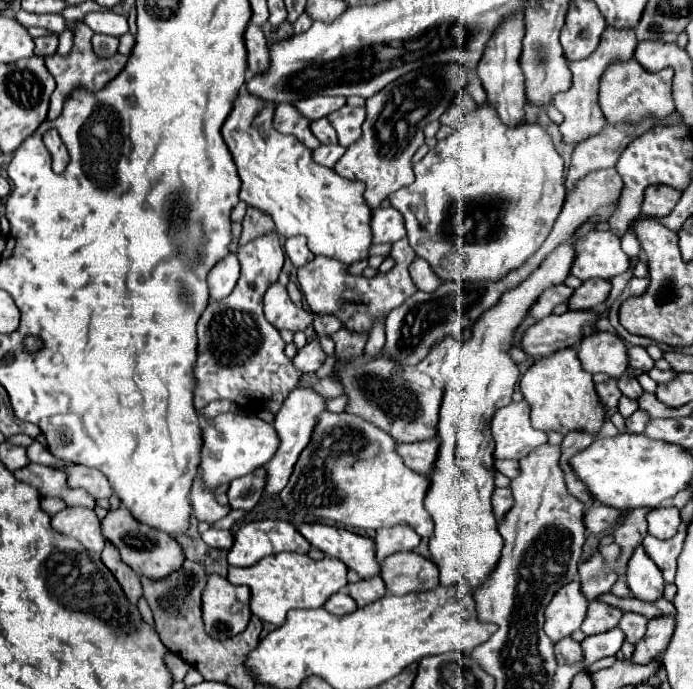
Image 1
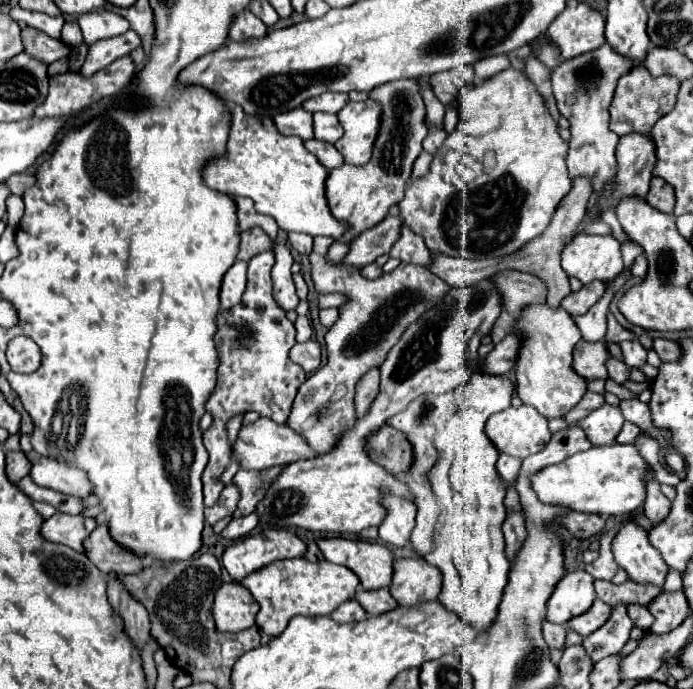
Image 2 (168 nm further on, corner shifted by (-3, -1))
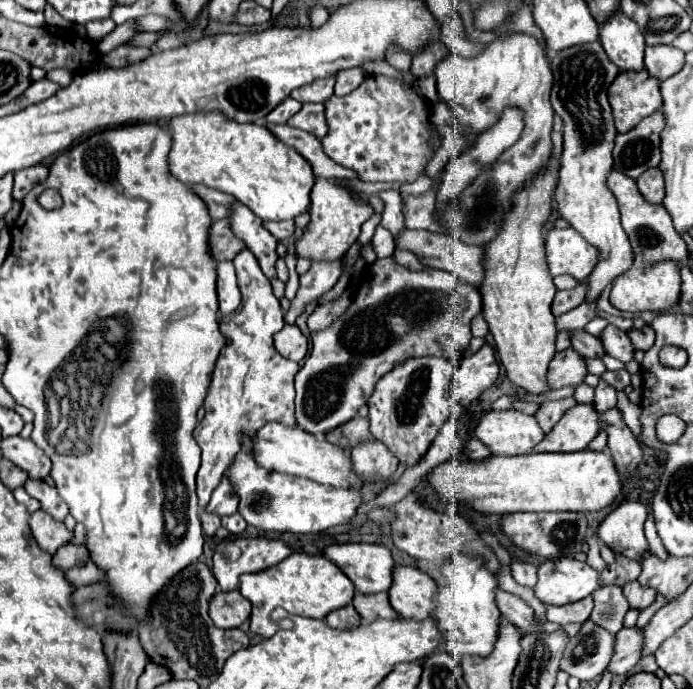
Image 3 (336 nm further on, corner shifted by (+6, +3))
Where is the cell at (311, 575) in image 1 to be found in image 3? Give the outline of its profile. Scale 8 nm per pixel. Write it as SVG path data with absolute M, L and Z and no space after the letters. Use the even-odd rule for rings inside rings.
M293 552L293 556L285 558L281 564L269 570L241 576L239 592L253 604L253 612L249 618L251 632L261 634L263 638L269 638L275 634L275 622L271 620L273 608L281 606L289 614L301 614L307 618L325 618L331 610L337 610L353 600L355 586L324 555L309 558L304 552Z

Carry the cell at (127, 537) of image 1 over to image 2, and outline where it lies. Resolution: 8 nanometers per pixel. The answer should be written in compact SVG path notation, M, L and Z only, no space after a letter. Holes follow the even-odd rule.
M106 524L98 526L88 538L86 538L86 548L84 554L90 558L90 562L100 568L102 574L136 574L142 570L142 560L130 554L126 548L116 544L110 534Z

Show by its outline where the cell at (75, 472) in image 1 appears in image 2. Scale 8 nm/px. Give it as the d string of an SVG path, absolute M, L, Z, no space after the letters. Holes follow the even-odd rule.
M28 452L26 458L32 464L30 476L36 484L54 488L58 492L70 494L70 496L90 496L92 494L92 484L88 482L86 472L66 466L64 462L58 462L54 458L38 456L36 452Z

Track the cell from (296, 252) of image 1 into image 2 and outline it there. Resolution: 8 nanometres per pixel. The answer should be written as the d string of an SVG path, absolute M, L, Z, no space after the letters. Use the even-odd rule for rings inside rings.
M290 232L290 234L288 234L288 242L290 242L292 248L296 248L300 254L310 254L310 252L312 252L312 236L298 234L298 232Z

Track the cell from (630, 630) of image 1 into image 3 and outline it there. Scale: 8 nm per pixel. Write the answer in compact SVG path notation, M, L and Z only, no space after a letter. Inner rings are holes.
M637 580L627 582L623 586L623 594L629 602L629 608L639 610L639 612L643 612L647 606L651 606L657 596L657 592L653 592L653 588L641 588L641 584L637 584Z

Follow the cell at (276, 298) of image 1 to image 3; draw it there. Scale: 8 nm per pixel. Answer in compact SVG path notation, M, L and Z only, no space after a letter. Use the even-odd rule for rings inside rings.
M243 204L233 206L233 216L229 220L231 220L231 230L237 234L237 238L241 238L247 244L247 248L257 256L263 274L269 280L277 278L275 272L275 262L279 258L277 240L271 236L267 228L263 228L263 220Z

